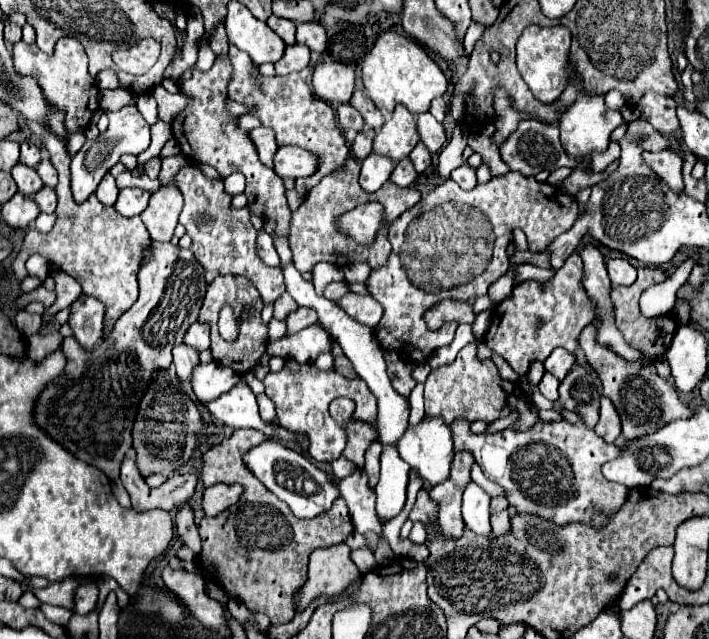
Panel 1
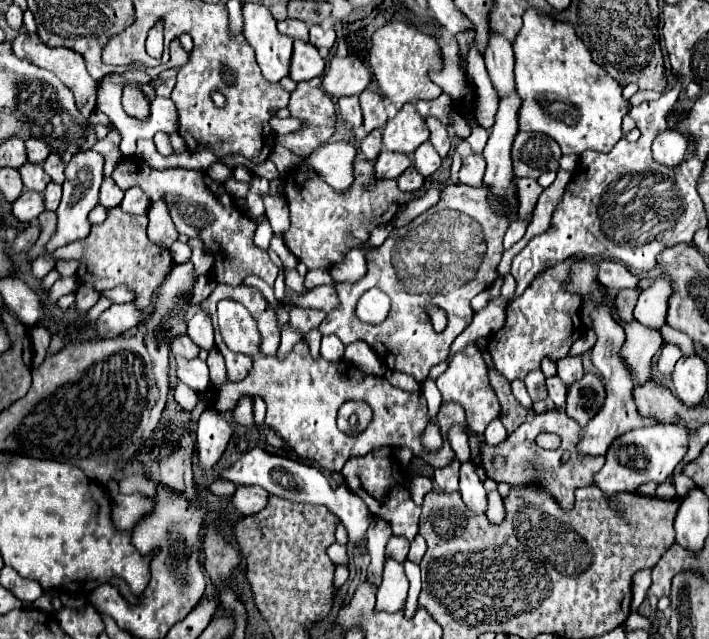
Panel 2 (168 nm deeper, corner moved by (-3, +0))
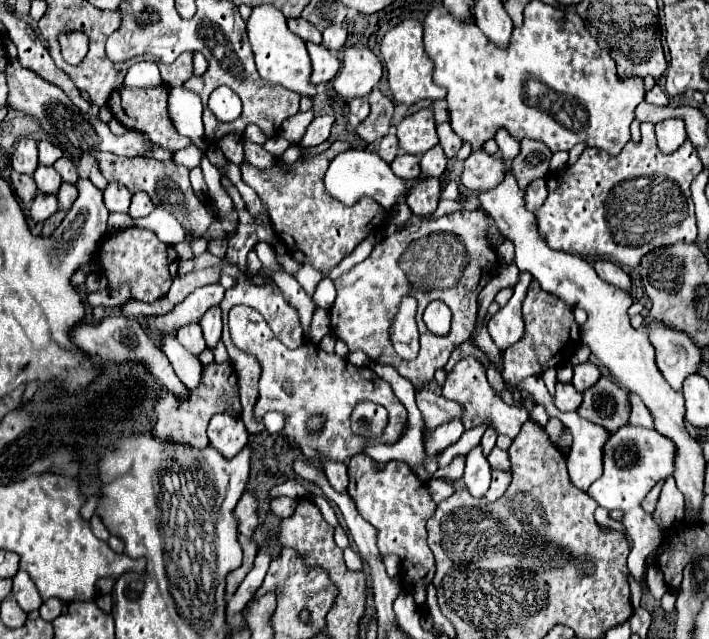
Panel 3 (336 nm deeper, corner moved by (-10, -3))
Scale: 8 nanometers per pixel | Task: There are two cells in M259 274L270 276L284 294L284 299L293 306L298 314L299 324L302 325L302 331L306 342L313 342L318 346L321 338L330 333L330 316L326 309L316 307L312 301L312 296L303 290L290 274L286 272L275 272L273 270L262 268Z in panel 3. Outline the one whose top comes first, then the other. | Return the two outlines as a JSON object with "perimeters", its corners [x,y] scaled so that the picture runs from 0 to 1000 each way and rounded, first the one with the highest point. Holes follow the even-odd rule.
{"perimeters":[[[[370,419],[370,423],[365,423],[365,429],[381,432],[386,438],[386,444],[392,446],[398,460],[401,460],[401,468],[415,480],[416,488],[420,491],[422,507],[426,509],[432,535],[437,535],[437,509],[446,482],[440,463],[436,463],[427,454],[427,449],[422,446],[415,432],[403,429],[403,426],[388,426]]],[[[446,480],[437,509],[437,535],[449,541],[453,529],[465,521],[465,495],[460,484]]]]}

